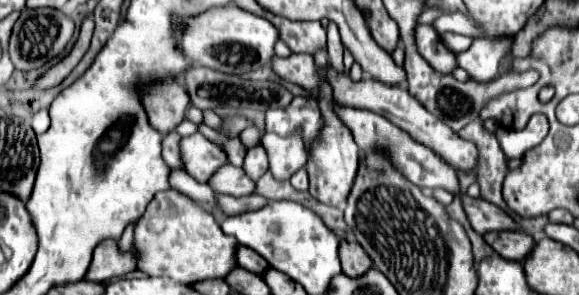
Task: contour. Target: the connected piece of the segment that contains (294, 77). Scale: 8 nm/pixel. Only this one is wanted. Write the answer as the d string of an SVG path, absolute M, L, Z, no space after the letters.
M298 53L298 55L290 55L290 57L286 57L286 59L274 57L274 59L272 59L272 67L274 67L274 71L276 71L282 79L292 81L292 83L298 83L298 85L310 89L310 91L312 91L312 97L316 97L318 77L316 77L316 71L314 71L312 55Z

